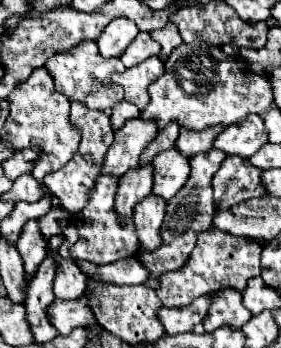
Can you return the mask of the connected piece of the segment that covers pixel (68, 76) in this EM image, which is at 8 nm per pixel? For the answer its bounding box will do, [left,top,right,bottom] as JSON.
[46,42,124,112]

